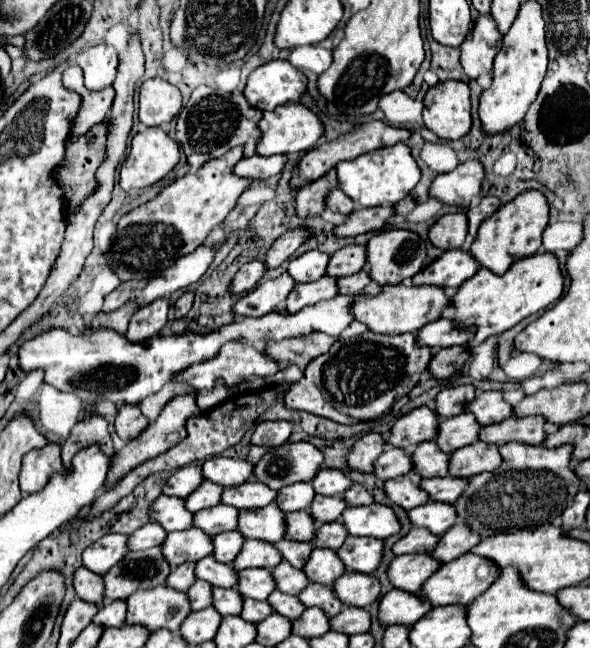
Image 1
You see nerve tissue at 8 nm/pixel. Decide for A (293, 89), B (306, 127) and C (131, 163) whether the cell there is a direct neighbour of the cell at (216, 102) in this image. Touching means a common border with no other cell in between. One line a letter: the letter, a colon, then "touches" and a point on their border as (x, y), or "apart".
A: touches (250, 103)
B: touches (258, 131)
C: touches (177, 142)

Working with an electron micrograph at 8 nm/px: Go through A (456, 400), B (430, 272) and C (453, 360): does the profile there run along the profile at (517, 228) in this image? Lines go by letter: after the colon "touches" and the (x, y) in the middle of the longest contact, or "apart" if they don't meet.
A: apart
B: touches (474, 259)
C: apart

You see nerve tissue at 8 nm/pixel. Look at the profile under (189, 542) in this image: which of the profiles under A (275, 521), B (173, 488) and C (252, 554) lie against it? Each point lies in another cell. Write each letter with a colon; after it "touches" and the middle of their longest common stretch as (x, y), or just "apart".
A: apart
B: apart
C: apart

